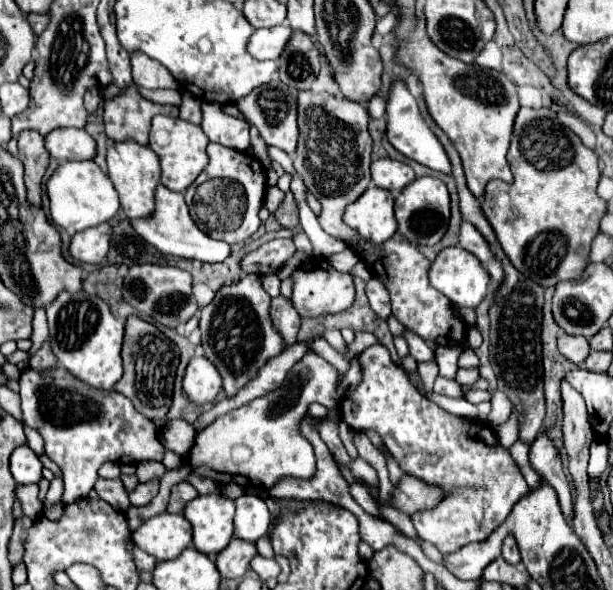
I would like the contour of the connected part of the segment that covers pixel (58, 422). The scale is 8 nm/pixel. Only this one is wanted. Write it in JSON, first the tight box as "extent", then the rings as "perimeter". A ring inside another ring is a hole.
{"extent":[21,368,165,504],"perimeter":[[[27,368],[21,378],[21,412],[23,412],[23,424],[35,428],[43,440],[45,440],[45,452],[47,456],[59,464],[63,470],[65,490],[63,490],[63,502],[71,504],[83,496],[89,494],[97,480],[97,470],[103,462],[111,460],[117,464],[139,464],[141,460],[163,460],[165,448],[159,442],[159,428],[145,418],[141,412],[137,412],[123,394],[115,390],[97,390],[75,376],[71,376],[65,368],[55,368],[47,372],[37,372]]]}

